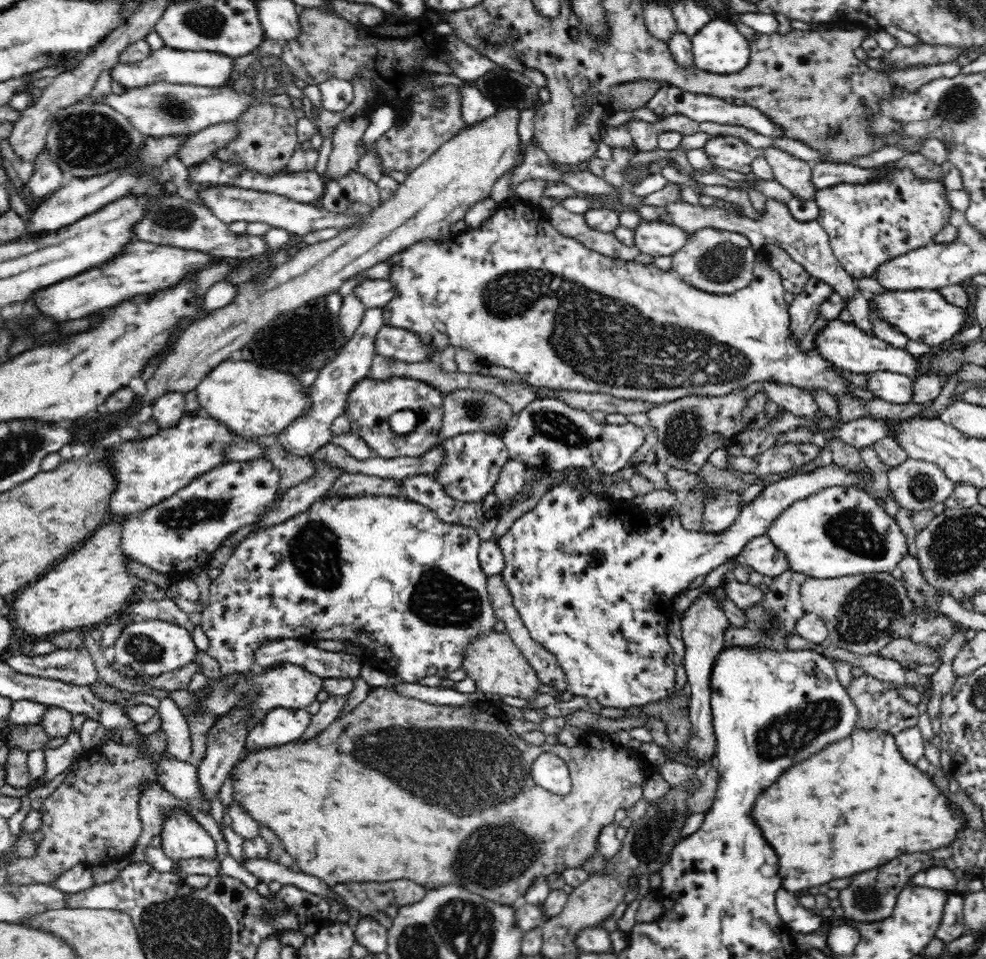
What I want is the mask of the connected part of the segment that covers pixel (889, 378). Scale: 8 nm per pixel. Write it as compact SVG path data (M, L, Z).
M892 371L868 373L867 386L880 399L899 405L910 403L914 396L913 380Z

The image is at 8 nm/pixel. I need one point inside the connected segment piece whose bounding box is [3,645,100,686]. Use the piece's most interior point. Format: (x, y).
(75, 666)

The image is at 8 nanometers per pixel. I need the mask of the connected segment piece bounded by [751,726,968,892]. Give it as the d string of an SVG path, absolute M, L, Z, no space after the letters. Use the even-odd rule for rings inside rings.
M875 726L870 730L857 728L849 737L792 766L770 790L760 794L751 817L778 852L781 887L794 892L876 868L886 858L890 862L898 854L948 848L968 827L964 811L948 800L948 795L934 783L931 771L921 772L906 761L895 743L895 735Z

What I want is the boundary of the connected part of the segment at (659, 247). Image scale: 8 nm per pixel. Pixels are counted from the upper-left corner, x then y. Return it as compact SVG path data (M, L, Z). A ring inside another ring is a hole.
M644 220L633 235L639 250L655 257L672 256L687 243L690 236L674 224Z

